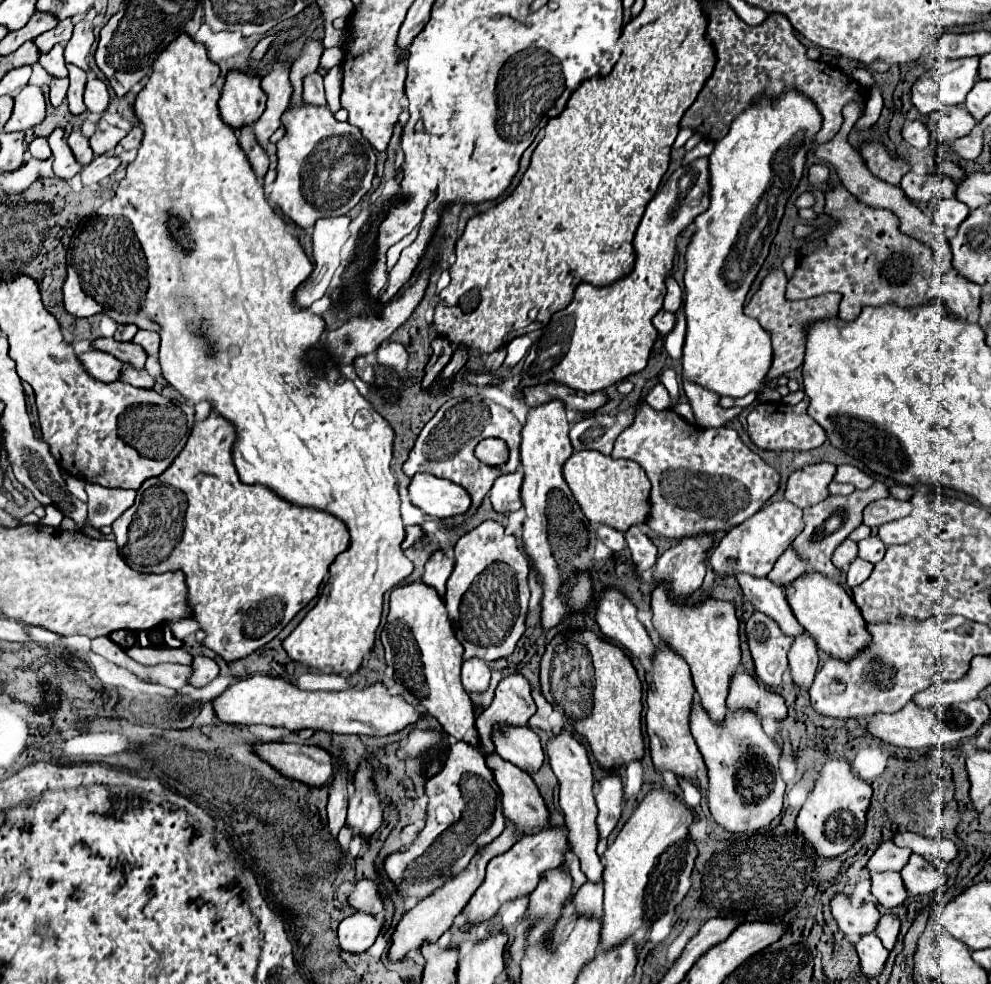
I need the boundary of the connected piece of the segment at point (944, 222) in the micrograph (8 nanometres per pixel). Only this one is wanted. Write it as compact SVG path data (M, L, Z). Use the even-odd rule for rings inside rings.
M956 197L954 199L942 199L938 203L936 215L934 215L934 223L940 227L952 227L956 229L966 217L968 217L968 207L964 203L960 203Z

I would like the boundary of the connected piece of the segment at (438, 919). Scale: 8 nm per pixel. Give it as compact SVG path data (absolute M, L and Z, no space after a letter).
M506 823L504 833L502 833L498 839L494 839L488 847L480 849L480 851L474 855L472 863L470 863L456 879L450 879L444 887L440 887L438 891L434 891L434 895L430 895L428 899L420 901L414 909L406 911L404 917L400 919L400 923L396 925L392 937L390 937L388 961L400 961L400 959L404 959L410 951L422 949L424 943L436 943L436 941L440 939L440 935L450 929L454 917L462 911L464 903L472 897L472 891L476 891L476 887L482 883L482 879L484 879L484 869L486 869L488 861L490 861L496 853L504 853L504 851L512 845L512 841L516 841L516 839L518 839L518 835L516 835L514 825L512 825L512 823Z

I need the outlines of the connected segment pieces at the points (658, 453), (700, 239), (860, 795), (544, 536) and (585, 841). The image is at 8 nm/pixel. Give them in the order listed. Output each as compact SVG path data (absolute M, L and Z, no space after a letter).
M646 401L636 403L636 413L632 423L618 435L610 457L626 457L636 461L648 475L652 483L650 493L650 519L648 527L656 531L660 537L682 539L686 535L700 533L726 533L732 527L744 523L756 511L764 507L764 503L776 493L780 475L776 469L766 465L760 455L750 451L740 435L730 427L720 429L700 429L682 419L674 409L656 411Z
M784 93L778 101L760 99L754 107L740 113L728 135L714 147L708 157L710 165L710 207L694 219L696 231L686 247L686 271L684 271L684 313L686 313L686 343L682 355L682 379L692 381L716 395L744 397L750 391L758 393L762 401L778 401L774 389L766 389L764 377L770 369L772 347L770 335L760 327L756 319L748 319L742 311L748 289L756 279L764 259L768 257L770 243L778 229L778 219L784 215L784 205L798 185L804 173L806 153L812 149L812 139L820 129L820 113L810 99L800 93Z
M832 759L822 767L812 793L800 809L800 815L796 819L796 831L806 839L806 843L816 851L818 857L836 857L848 851L862 837L870 797L870 785L852 775L846 759Z
M550 401L546 405L530 409L528 421L522 429L520 445L520 459L524 467L520 497L526 509L522 545L530 567L542 581L540 621L544 631L558 627L570 615L584 613L592 603L594 593L590 571L578 571L574 565L574 559L588 549L590 529L578 501L574 499L568 483L562 477L562 467L574 453L568 431L570 423L566 419L564 405L560 401Z
M562 731L552 741L548 741L546 753L550 757L552 771L556 773L558 781L560 781L560 809L564 813L564 821L566 821L566 829L568 829L570 851L578 857L580 869L588 877L588 881L602 883L604 863L596 855L596 843L598 843L596 815L598 815L598 811L596 811L596 803L594 803L594 795L592 795L594 777L592 777L592 767L590 767L590 761L588 761L588 753L582 747L582 743L576 741L568 731Z

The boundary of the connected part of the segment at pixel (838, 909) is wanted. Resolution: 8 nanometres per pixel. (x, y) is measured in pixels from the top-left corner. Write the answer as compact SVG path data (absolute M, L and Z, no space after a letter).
M836 893L830 901L832 915L840 927L840 931L848 937L860 937L872 933L876 927L876 919L880 919L880 911L874 903L852 905L850 899L842 899L846 893Z

